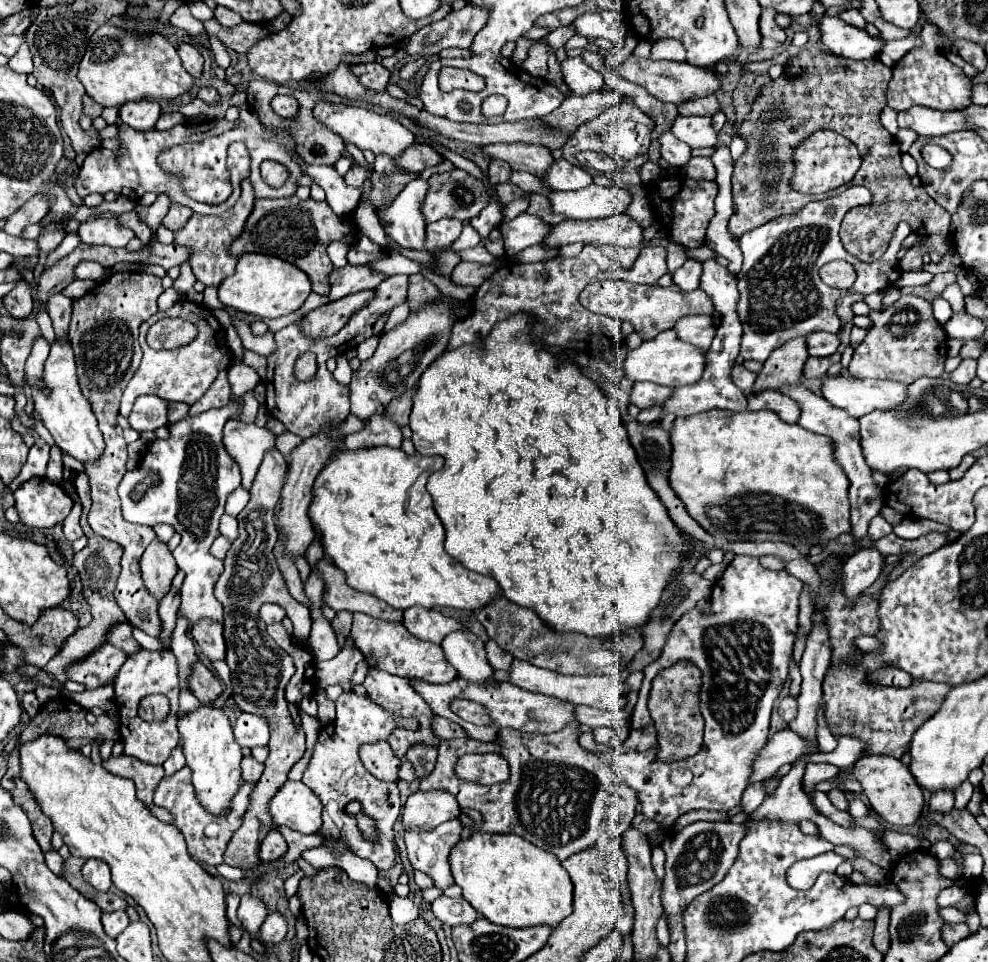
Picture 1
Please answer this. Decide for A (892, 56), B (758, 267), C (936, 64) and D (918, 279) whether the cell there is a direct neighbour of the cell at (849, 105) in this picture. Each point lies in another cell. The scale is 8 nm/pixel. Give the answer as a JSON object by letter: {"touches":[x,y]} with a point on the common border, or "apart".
{"A":{"touches":[883,64]},"B":{"touches":[867,205]},"C":{"touches":[887,87]},"D":{"touches":[912,271]}}

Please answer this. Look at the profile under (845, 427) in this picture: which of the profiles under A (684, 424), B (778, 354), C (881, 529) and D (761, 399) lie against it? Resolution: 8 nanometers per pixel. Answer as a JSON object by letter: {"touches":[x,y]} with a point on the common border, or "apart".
{"A":{"touches":[837,464]},"B":{"touches":[788,383]},"C":{"touches":[869,523]},"D":{"touches":[794,401]}}

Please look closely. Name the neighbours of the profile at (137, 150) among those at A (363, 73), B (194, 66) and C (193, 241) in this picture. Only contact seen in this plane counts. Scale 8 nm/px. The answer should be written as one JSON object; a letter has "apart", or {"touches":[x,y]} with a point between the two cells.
{"A":"apart","B":"apart","C":{"touches":[226,210]}}

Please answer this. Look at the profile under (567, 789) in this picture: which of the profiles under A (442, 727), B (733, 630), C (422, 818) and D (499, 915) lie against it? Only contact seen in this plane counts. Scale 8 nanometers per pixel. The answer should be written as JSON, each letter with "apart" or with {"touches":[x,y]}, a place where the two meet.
{"A":{"touches":[453,738]},"B":{"touches":[622,780]},"C":{"touches":[445,790]},"D":{"touches":[525,840]}}

